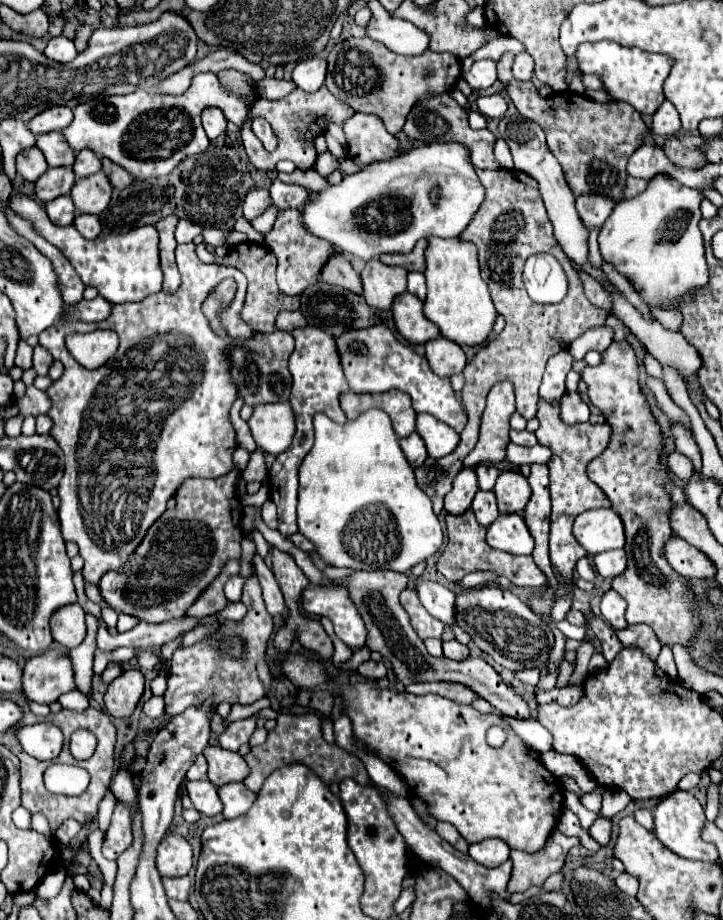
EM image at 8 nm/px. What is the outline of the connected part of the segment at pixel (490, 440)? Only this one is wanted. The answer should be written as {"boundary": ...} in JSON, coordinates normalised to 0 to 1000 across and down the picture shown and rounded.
{"boundary":[[[697,413],[683,417],[675,428],[675,439],[667,450],[664,476],[656,489],[645,496],[642,507],[658,509],[667,502],[694,502],[700,498],[700,485],[705,480],[705,452],[714,448],[711,420]]]}

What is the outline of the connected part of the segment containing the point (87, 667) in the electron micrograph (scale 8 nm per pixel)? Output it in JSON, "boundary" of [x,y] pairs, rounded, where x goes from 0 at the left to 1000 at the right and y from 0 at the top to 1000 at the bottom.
{"boundary":[[[119,667],[119,672],[124,672],[124,689],[105,707],[97,707],[97,709],[102,709],[100,713],[102,713],[105,748],[122,757],[127,752],[127,735],[130,735],[127,715],[130,715],[130,707],[133,707],[133,672],[127,667]]]}

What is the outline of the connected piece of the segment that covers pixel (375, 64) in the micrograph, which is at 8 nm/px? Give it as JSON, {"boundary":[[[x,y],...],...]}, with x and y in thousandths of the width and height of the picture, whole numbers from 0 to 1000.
{"boundary":[[[479,41],[454,59],[454,98],[492,122],[523,126],[539,146],[550,146],[567,117],[595,104],[611,102],[636,85],[636,67],[628,59],[586,57],[584,61],[556,61],[512,41]]]}

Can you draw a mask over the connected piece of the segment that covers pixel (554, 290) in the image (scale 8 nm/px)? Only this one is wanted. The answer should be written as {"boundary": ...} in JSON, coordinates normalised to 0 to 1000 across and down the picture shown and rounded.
{"boundary":[[[739,276],[722,296],[730,322],[747,330],[772,330],[786,320],[786,302],[763,276]]]}

